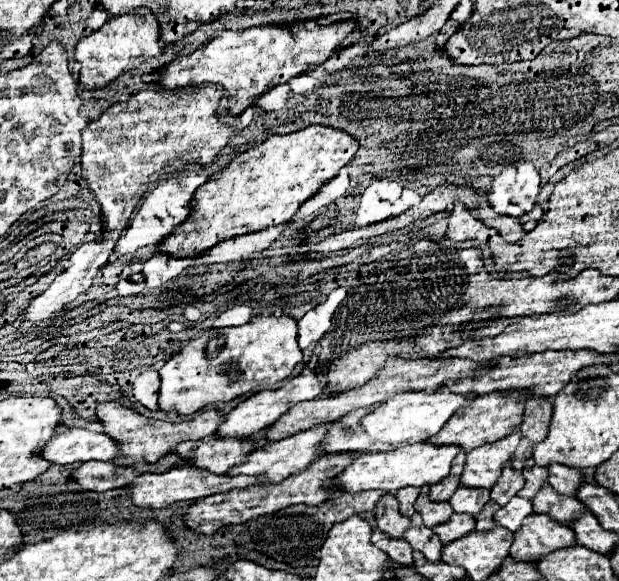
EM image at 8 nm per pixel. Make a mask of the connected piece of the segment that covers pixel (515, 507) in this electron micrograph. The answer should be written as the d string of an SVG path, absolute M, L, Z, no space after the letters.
M514 496L506 506L502 506L502 508L494 514L494 518L496 518L496 522L498 522L500 526L506 526L508 530L518 532L520 526L522 526L522 522L524 522L530 514L534 514L532 502L526 500L526 498Z

